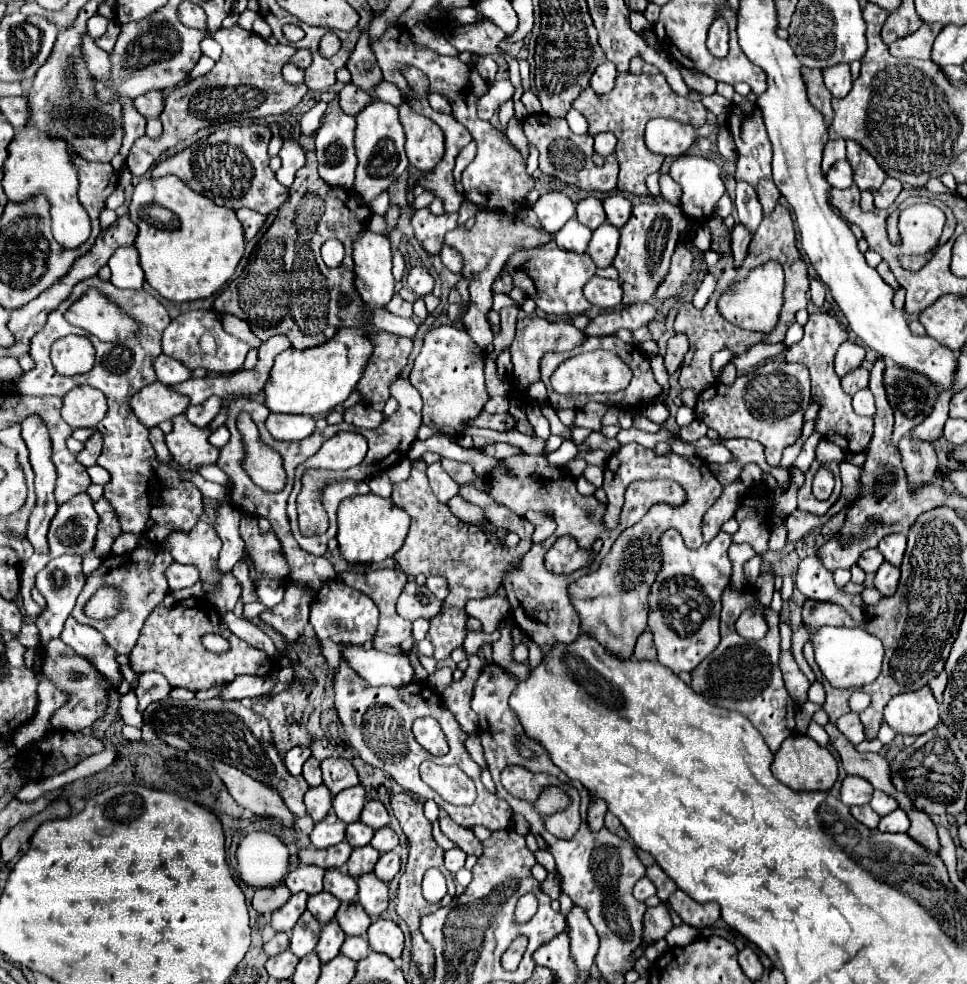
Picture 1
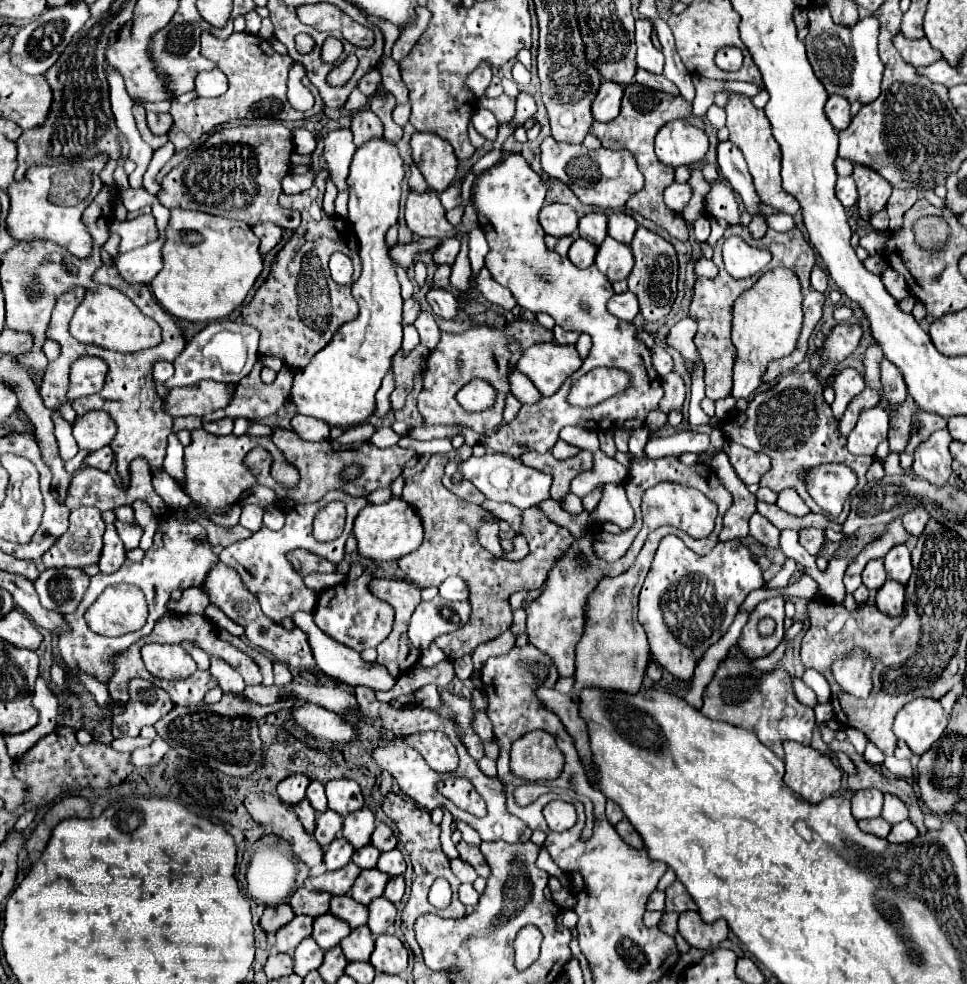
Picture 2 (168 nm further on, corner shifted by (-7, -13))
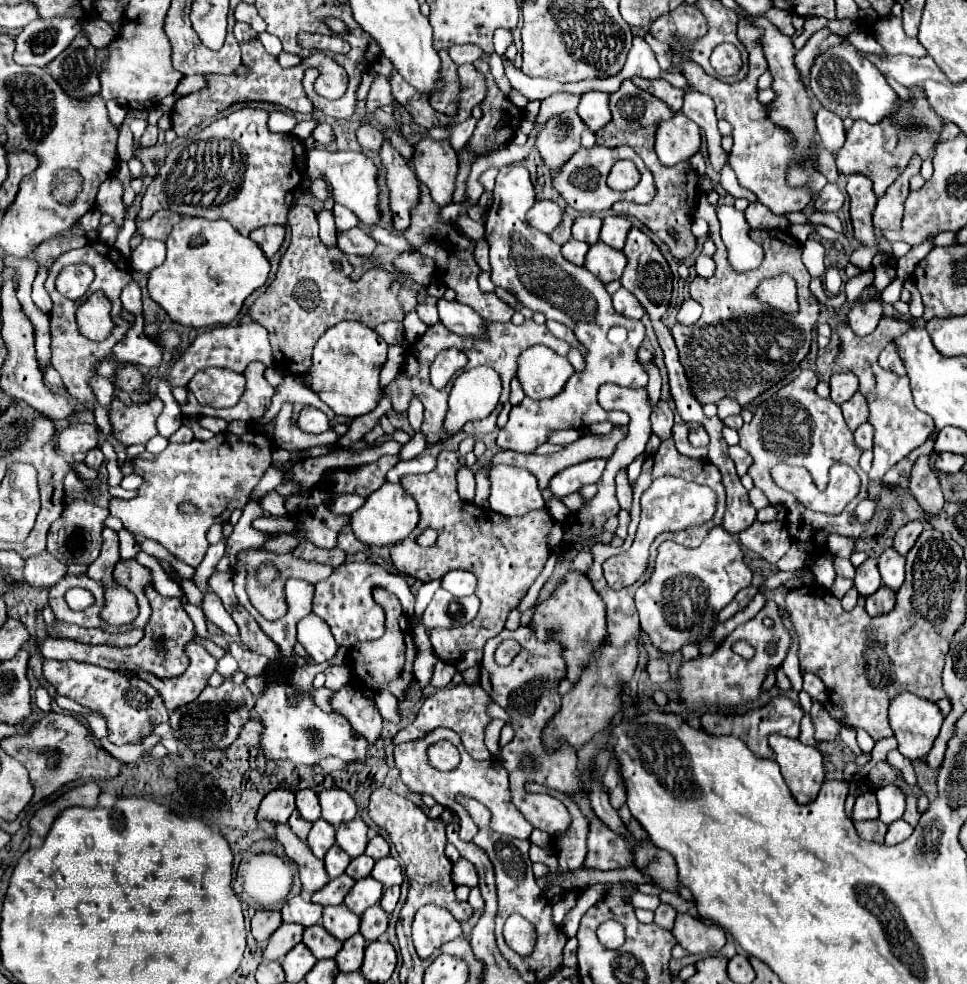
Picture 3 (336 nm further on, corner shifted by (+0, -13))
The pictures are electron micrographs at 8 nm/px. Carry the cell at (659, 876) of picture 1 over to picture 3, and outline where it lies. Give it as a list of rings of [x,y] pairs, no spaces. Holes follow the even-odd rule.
[[[662,892],[662,894],[660,894],[660,900],[662,900],[662,902],[666,902],[666,904],[670,904],[672,908],[676,908],[678,912],[686,912],[686,914],[692,914],[692,916],[700,918],[700,914],[698,914],[696,906],[694,906],[692,902],[686,902],[686,900],[684,900],[682,896],[678,896],[678,894]]]

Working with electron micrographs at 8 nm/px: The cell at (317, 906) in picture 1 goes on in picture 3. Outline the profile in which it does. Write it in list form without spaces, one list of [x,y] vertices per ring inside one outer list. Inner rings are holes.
[[[316,924],[304,930],[304,940],[302,940],[310,952],[318,958],[318,960],[328,960],[328,958],[336,958],[336,954],[340,952],[342,942],[336,940],[332,934],[328,934],[324,930],[324,926]]]

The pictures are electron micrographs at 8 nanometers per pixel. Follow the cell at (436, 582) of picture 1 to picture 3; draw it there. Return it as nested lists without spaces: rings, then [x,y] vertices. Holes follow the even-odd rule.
[[[452,570],[442,578],[442,588],[446,588],[450,594],[470,596],[476,590],[476,576],[468,570]]]

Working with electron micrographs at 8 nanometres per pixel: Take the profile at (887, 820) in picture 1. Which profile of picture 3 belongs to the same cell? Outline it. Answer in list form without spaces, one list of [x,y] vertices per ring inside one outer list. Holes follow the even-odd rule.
[[[896,820],[888,826],[888,832],[886,832],[886,846],[894,846],[894,844],[900,844],[904,842],[910,834],[912,834],[912,826],[904,820]]]

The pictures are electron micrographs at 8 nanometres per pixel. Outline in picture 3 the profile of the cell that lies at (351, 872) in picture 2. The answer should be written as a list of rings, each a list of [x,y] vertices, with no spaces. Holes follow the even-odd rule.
[[[342,874],[340,878],[330,880],[322,890],[312,894],[312,902],[320,904],[320,906],[338,906],[344,902],[348,890],[354,886],[354,880],[348,878],[346,874]]]

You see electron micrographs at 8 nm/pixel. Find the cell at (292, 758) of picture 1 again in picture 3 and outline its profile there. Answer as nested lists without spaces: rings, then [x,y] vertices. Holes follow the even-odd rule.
[[[272,790],[258,808],[258,822],[274,822],[284,824],[288,822],[290,814],[294,812],[294,792],[292,790]]]

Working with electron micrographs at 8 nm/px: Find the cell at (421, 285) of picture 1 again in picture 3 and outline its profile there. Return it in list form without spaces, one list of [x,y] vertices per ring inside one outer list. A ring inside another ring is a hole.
[[[438,300],[440,322],[458,336],[472,336],[472,338],[486,338],[486,320],[476,314],[470,306],[460,302],[446,302]]]

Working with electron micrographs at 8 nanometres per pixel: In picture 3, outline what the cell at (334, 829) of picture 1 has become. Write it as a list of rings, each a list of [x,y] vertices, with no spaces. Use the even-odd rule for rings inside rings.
[[[334,844],[334,846],[328,850],[326,858],[324,858],[324,864],[326,864],[326,872],[328,872],[328,876],[330,876],[330,878],[338,878],[340,874],[344,874],[348,862],[350,862],[350,856]]]

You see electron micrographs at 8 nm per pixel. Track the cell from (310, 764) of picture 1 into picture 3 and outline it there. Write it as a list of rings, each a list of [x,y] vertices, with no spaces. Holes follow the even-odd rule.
[[[298,790],[296,792],[296,810],[302,814],[304,820],[316,822],[320,818],[320,804],[318,796],[312,790]]]

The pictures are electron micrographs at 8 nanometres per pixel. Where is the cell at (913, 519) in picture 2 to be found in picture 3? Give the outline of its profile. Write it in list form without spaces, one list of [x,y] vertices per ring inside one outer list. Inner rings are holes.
[[[920,520],[908,522],[908,524],[906,524],[902,530],[898,530],[898,534],[894,536],[894,548],[896,548],[902,556],[906,556],[908,550],[916,544],[922,528],[924,528],[924,524],[922,524]]]

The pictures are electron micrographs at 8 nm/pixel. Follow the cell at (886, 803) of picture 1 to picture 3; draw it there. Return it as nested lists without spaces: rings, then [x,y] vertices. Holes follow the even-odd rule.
[[[888,784],[888,786],[880,786],[876,790],[876,798],[880,804],[880,820],[884,824],[892,824],[894,820],[900,820],[904,814],[904,806],[906,806],[906,794],[902,788]]]

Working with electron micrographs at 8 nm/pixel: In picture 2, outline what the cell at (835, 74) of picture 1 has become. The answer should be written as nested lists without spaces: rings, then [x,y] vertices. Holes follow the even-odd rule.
[[[837,94],[829,96],[827,106],[825,106],[825,114],[831,120],[831,124],[835,126],[835,130],[843,130],[849,126],[849,122],[851,122],[849,108],[851,108],[851,104],[843,96],[837,96]]]

